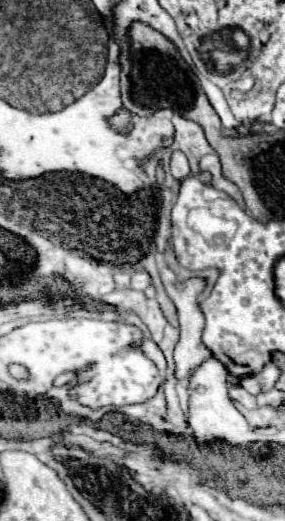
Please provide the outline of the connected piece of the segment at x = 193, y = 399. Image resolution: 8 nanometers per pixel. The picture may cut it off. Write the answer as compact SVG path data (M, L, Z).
M211 357L203 361L189 377L189 423L193 427L193 435L197 443L211 443L211 441L227 441L233 445L249 445L259 439L259 435L253 431L253 427L247 425L245 417L235 409L233 401L227 395L227 381L225 381L227 369L219 359Z

